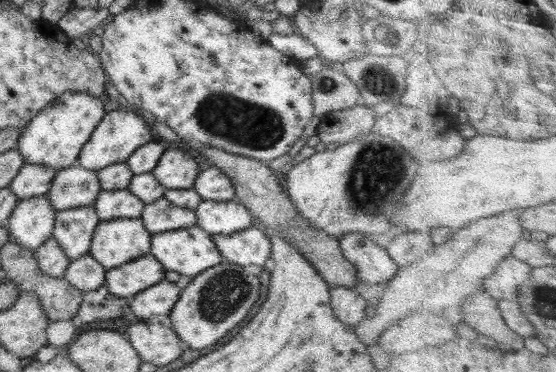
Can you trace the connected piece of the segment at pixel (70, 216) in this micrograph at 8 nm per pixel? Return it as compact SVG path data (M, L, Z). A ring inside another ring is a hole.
M94 205L59 211L55 215L52 237L59 243L69 261L88 253L100 219Z

